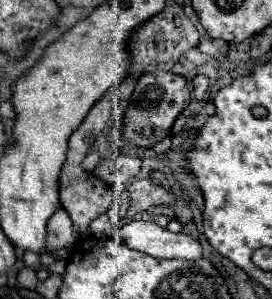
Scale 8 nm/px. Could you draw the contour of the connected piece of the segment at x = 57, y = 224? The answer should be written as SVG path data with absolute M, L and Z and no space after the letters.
M58 209L54 217L50 217L50 239L48 239L48 249L58 251L58 249L72 249L78 241L74 235L74 225L64 209Z

